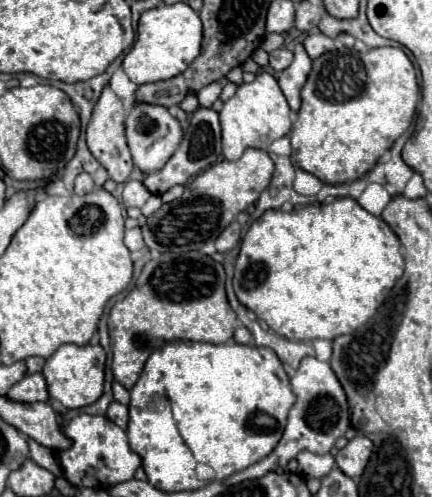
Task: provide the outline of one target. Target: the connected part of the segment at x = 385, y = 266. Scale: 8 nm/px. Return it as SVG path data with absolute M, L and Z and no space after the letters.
M342 197L336 199L330 205L304 205L304 207L294 207L292 211L266 211L258 221L254 221L248 229L248 233L242 239L240 245L240 255L236 259L236 273L234 273L234 291L236 297L240 299L242 305L246 305L250 311L256 313L258 319L266 321L268 327L272 331L276 331L278 335L292 339L292 341L314 341L314 339L334 339L338 335L344 333L354 333L360 325L364 325L376 311L378 307L388 299L394 283L402 277L404 273L404 257L402 257L402 249L400 249L400 239L396 237L396 233L388 227L386 221L382 221L380 217L368 213L366 209L362 209L352 197Z

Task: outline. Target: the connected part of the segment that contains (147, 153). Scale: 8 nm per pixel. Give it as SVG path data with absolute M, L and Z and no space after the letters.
M134 103L134 107L130 109L126 117L126 139L128 139L134 165L142 173L152 173L152 171L162 169L162 165L166 165L166 161L178 149L182 141L182 127L180 127L180 121L172 117L166 107Z

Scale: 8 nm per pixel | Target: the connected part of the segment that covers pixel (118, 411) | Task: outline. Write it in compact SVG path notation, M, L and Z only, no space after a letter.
M112 401L106 415L108 415L108 419L110 419L112 423L116 423L120 429L126 429L126 425L128 425L128 407L126 407L126 405L122 405L122 403L118 403L118 401Z

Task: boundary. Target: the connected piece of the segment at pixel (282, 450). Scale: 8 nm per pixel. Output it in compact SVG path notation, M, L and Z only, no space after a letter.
M304 357L300 367L296 369L296 375L290 379L290 383L292 383L292 391L296 395L296 403L290 409L288 425L284 429L280 443L274 447L274 451L268 457L254 463L252 467L236 473L238 481L260 479L278 467L286 467L286 463L304 449L310 453L316 453L316 455L324 455L334 447L336 439L342 437L346 433L346 429L350 427L348 399L346 399L346 393L340 385L336 373L332 371L330 363L318 361L316 357Z

